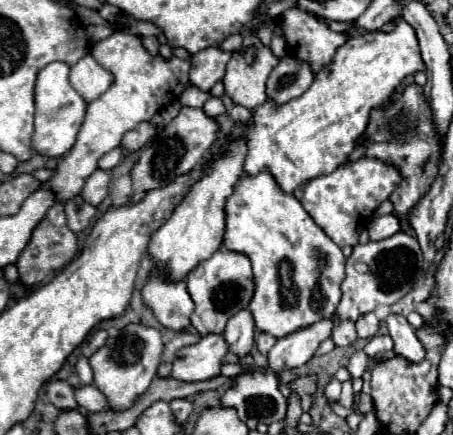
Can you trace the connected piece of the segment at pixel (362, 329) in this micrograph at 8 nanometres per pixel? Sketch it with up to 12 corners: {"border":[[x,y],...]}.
{"border":[[374,313],[356,321],[358,337],[378,335],[378,317]]}

